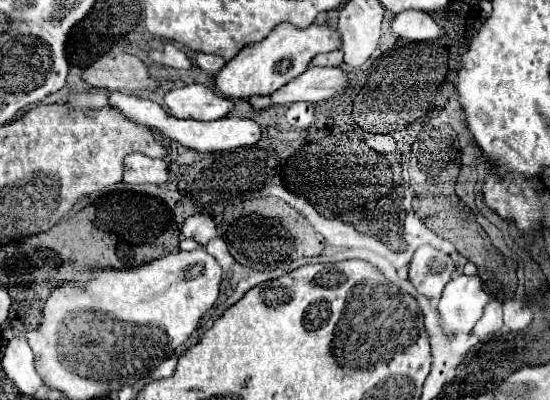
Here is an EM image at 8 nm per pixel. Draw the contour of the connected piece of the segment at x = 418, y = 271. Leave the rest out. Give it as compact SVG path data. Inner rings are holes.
M423 245L415 251L411 259L409 281L421 295L433 299L441 295L453 271L455 271L455 263L447 253Z

